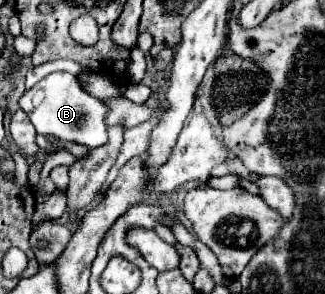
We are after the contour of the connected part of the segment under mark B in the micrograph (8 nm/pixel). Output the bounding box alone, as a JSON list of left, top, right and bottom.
[18,73,108,147]

